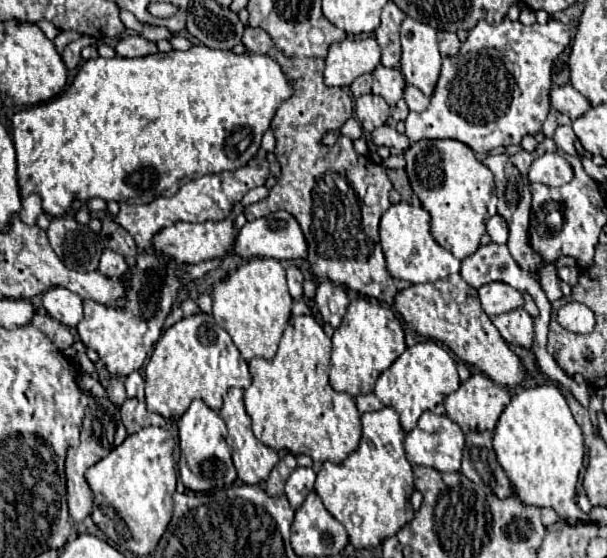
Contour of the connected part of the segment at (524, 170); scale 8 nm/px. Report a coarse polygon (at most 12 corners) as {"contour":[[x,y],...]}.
{"contour":[[540,147],[534,153],[520,151],[510,157],[520,175],[528,177],[532,161],[540,153]]}

